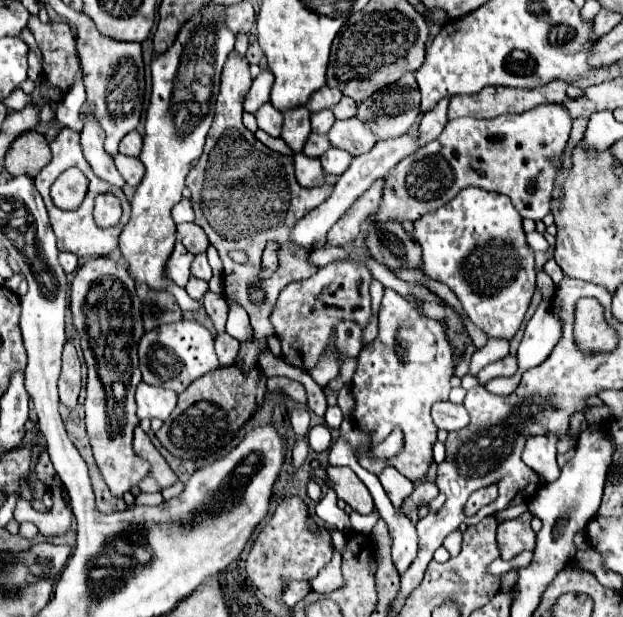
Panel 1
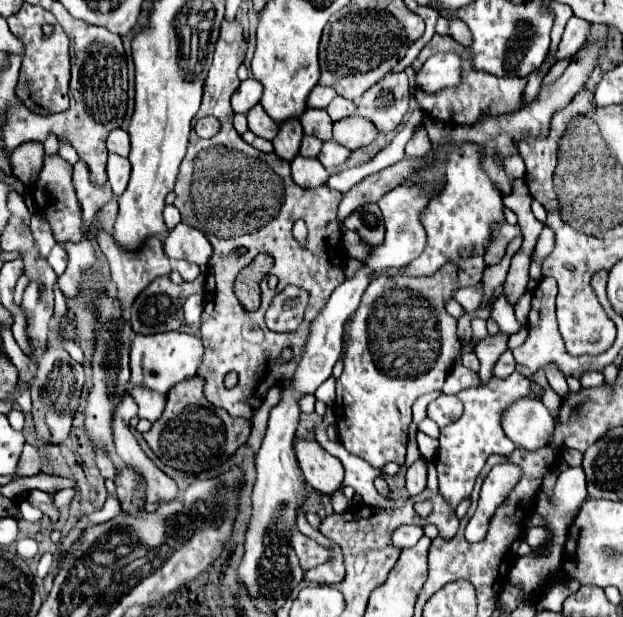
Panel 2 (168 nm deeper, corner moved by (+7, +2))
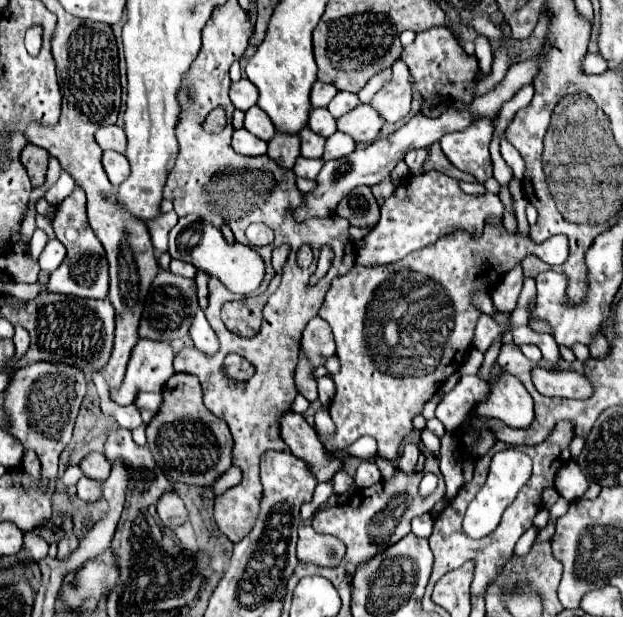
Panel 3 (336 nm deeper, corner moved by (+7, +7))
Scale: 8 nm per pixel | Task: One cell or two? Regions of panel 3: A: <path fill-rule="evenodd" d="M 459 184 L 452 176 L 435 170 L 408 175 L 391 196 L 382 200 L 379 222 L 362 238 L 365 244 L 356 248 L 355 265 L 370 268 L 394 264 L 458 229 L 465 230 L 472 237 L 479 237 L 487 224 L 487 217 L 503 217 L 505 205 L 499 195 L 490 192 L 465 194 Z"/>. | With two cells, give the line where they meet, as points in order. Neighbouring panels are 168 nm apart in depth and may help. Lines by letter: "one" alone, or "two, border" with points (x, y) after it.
A: one

